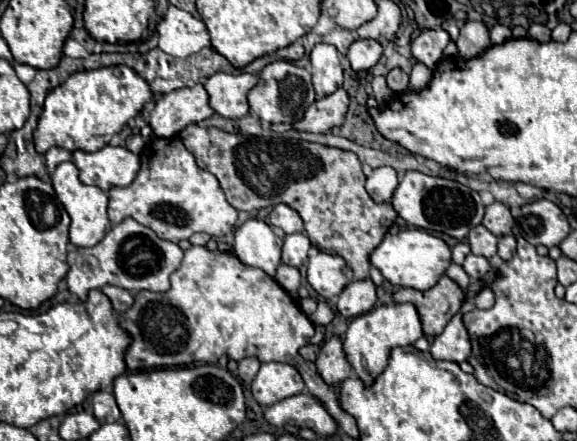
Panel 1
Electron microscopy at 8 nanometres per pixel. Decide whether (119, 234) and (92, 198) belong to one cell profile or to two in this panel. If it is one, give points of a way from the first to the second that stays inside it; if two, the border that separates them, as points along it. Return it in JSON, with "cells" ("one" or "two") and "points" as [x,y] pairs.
{"cells":"two","points":[[70,247],[90,248],[97,245],[113,225]]}

